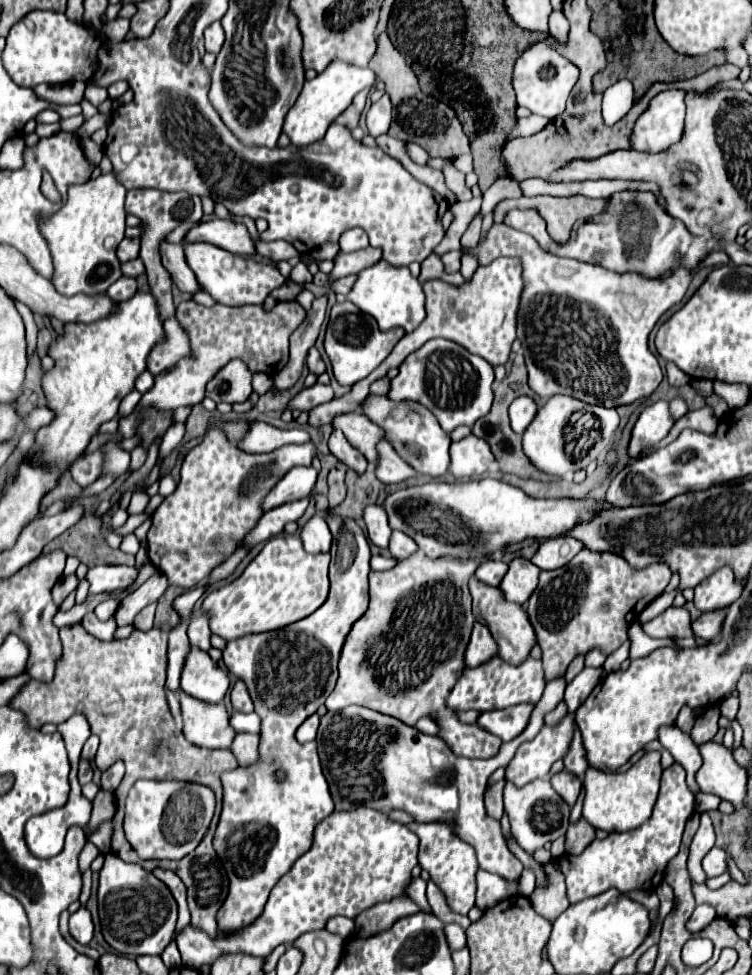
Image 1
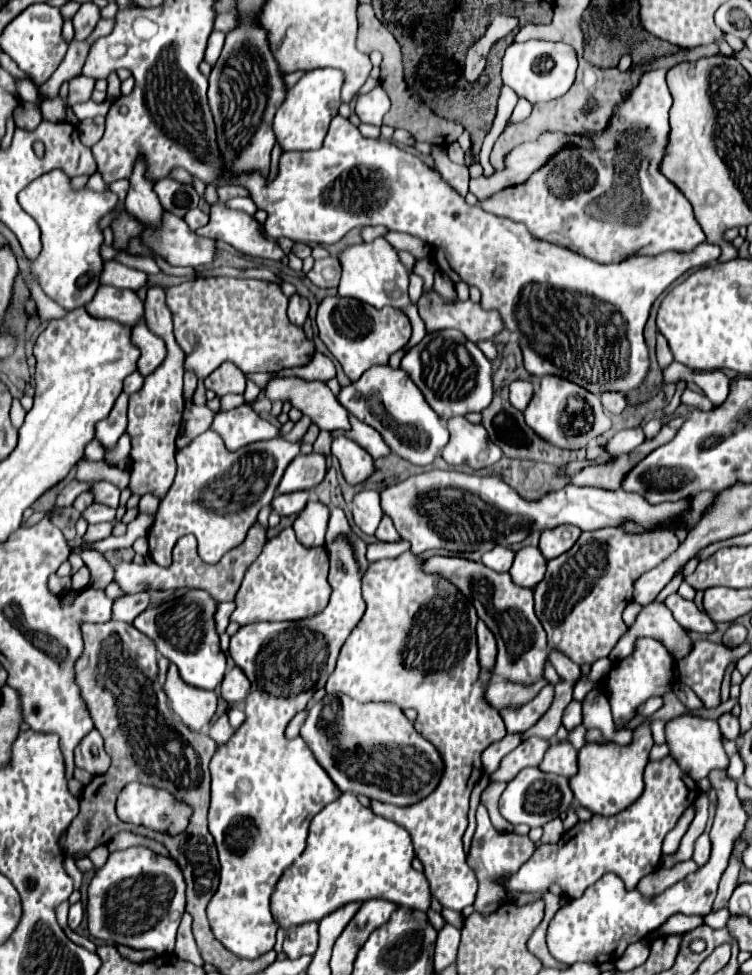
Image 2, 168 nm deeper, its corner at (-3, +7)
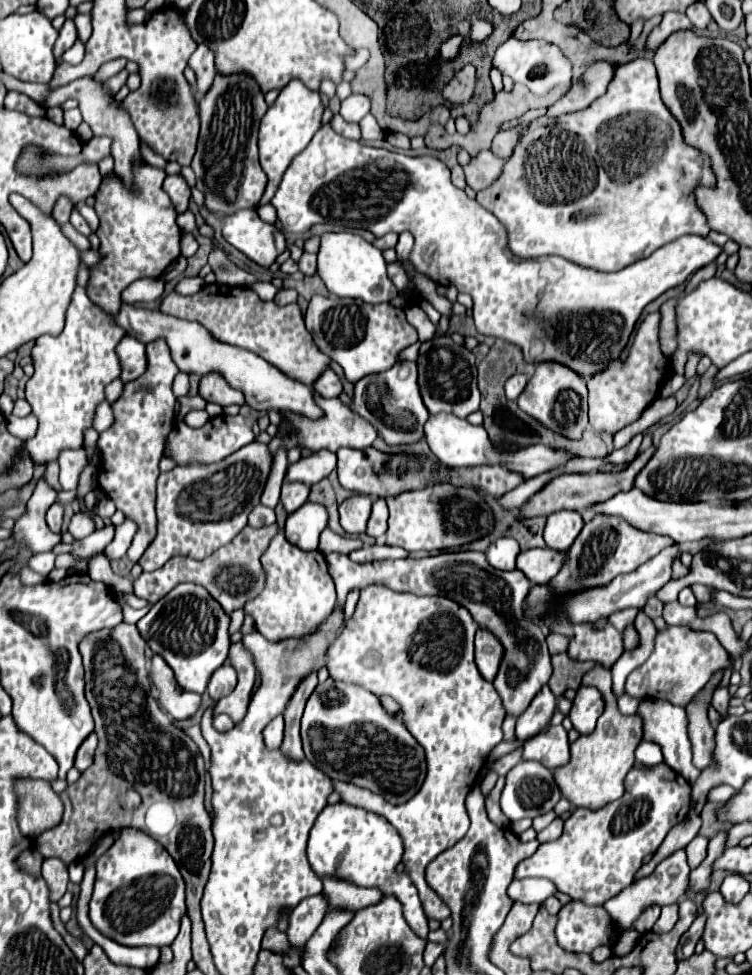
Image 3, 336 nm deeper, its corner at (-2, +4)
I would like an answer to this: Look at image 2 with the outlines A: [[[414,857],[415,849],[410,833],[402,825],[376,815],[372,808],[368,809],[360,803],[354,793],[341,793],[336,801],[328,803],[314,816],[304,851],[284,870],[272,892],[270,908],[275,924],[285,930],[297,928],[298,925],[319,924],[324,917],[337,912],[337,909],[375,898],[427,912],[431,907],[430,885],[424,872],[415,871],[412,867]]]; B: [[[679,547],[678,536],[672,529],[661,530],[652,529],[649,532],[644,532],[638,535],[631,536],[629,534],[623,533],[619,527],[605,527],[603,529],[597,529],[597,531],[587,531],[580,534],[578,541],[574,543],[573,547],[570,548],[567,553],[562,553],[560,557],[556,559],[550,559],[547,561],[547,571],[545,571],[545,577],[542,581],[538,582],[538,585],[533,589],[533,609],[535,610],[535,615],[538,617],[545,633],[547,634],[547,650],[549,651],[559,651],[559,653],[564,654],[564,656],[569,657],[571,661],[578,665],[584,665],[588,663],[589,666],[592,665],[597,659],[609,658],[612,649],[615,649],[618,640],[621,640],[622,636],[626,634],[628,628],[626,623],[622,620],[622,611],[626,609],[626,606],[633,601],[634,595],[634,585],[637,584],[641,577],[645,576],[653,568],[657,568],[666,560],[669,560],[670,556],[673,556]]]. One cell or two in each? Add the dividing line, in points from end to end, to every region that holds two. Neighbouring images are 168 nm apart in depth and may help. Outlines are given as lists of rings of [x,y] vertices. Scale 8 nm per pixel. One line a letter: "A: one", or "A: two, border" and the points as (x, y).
A: one
B: one

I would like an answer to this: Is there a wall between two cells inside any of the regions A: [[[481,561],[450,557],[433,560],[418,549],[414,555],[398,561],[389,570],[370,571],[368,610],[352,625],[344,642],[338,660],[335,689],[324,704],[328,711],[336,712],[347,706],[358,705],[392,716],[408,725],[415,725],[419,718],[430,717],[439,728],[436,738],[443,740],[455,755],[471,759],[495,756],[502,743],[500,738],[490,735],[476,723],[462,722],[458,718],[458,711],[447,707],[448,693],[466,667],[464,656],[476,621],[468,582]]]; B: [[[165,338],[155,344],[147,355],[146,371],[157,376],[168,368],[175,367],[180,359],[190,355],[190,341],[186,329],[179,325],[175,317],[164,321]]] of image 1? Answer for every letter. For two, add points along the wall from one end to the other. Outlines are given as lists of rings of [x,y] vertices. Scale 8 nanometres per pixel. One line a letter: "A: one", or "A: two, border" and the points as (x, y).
A: one
B: one

